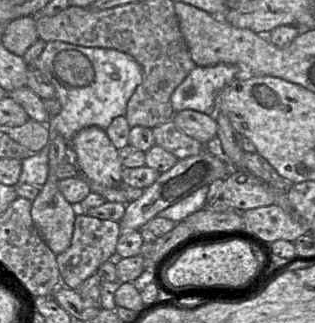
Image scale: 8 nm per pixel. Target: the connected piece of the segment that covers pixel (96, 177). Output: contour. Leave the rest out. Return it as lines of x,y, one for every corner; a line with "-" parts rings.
96,126
81,129
71,140
71,150
78,165
78,175
108,188
120,187
123,166
118,157
118,150
108,138
106,131

